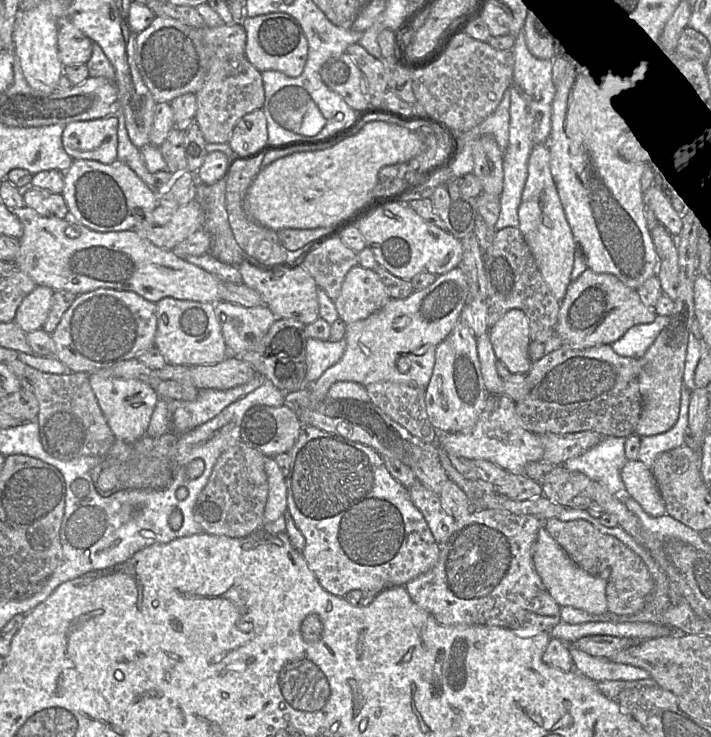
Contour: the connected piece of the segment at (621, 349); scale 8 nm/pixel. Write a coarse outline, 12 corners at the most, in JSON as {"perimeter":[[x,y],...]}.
{"perimeter":[[657,315],[634,325],[611,347],[640,358],[669,321]]}

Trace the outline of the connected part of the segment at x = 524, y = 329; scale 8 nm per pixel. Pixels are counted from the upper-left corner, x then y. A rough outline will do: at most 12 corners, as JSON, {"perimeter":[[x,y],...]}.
{"perimeter":[[519,309],[488,331],[496,358],[527,374],[529,323]]}

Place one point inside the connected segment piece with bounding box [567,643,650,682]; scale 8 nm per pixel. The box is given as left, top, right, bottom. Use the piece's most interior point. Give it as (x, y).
(599, 669)

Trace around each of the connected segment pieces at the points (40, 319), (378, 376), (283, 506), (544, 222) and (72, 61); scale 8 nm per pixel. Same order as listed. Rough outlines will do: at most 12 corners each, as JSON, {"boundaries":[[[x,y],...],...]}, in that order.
{"boundaries":[[[42,285],[22,300],[14,322],[26,334],[47,320],[54,290]],[[456,267],[346,324],[341,359],[309,386],[426,388],[468,295]],[[273,457],[264,469],[268,497],[264,524],[287,511],[285,477]],[[533,146],[519,229],[554,297],[571,281],[577,243],[550,170]],[[68,18],[60,23],[57,46],[64,67],[86,64],[92,40]]]}

